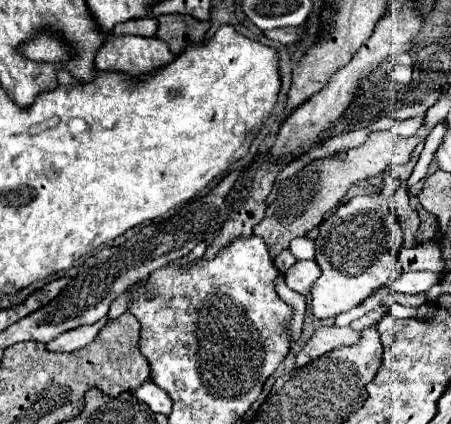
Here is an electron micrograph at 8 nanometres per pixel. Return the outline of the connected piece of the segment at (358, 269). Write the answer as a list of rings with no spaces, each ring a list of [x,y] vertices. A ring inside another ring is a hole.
[[[355,196],[347,204],[337,206],[319,226],[321,234],[317,238],[317,264],[321,266],[321,276],[311,288],[311,310],[315,318],[331,318],[359,306],[371,294],[375,294],[381,286],[393,282],[397,278],[397,260],[403,244],[403,230],[397,218],[389,210],[389,202],[383,196]]]

